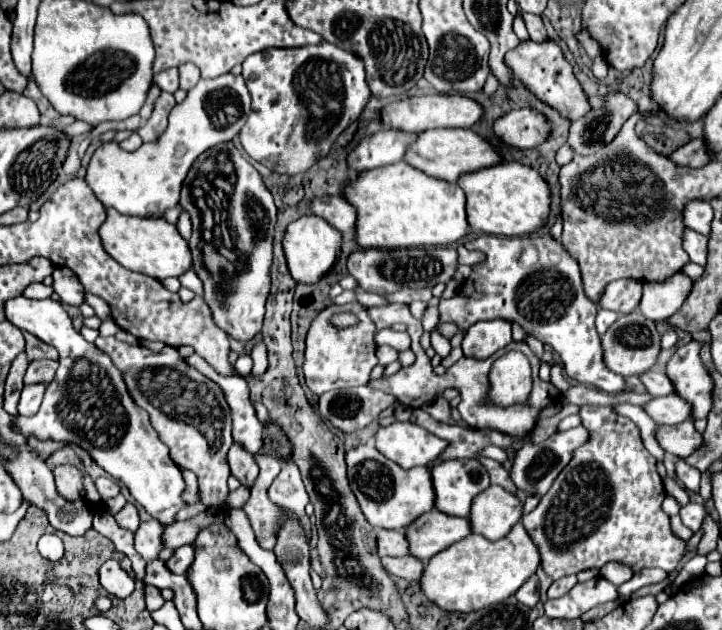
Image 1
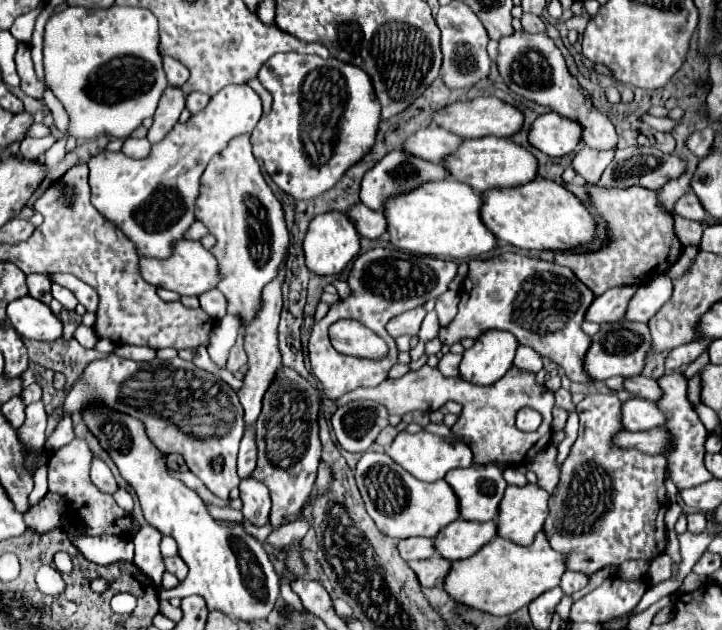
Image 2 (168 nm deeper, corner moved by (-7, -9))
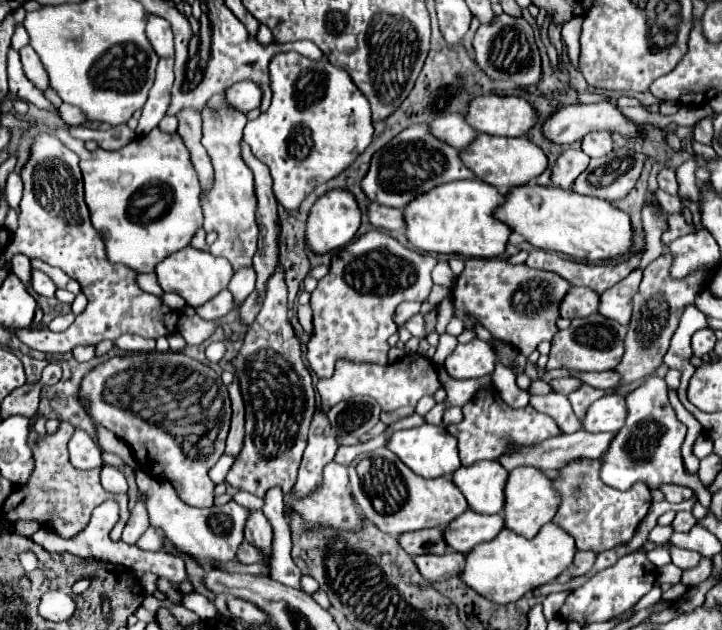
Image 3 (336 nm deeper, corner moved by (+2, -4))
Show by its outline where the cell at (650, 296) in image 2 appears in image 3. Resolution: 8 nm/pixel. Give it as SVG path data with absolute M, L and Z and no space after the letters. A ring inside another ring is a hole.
M636 269L626 279L622 279L616 287L608 289L606 303L600 303L598 313L604 315L606 319L628 325L630 315L632 315L632 295L636 293L636 287L640 285L640 275L642 275L642 271Z

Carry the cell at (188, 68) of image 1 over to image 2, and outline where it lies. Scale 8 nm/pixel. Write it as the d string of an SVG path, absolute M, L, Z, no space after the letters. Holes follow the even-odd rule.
M191 92L191 94L187 94L187 108L189 108L191 114L199 112L201 108L205 108L207 102L209 102L209 96L203 94L203 92Z

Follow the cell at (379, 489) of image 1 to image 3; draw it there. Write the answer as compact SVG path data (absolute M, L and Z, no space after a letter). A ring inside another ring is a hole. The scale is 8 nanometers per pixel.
M388 447L360 453L348 465L348 471L352 495L364 517L388 535L428 527L446 527L452 519L456 519L456 515L468 511L468 501L450 479L424 479L416 475Z

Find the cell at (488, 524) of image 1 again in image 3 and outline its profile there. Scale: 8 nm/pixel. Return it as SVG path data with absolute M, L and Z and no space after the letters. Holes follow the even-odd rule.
M518 467L518 469L510 471L506 495L508 495L508 503L504 505L506 527L528 539L536 537L538 531L554 519L554 515L558 513L560 501L562 501L560 493L554 489L554 481L536 467Z

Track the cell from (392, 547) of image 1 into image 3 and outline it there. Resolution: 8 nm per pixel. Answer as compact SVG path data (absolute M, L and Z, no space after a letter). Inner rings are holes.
M420 529L420 531L410 531L400 535L400 545L408 555L442 555L448 551L448 545L444 543L442 529Z

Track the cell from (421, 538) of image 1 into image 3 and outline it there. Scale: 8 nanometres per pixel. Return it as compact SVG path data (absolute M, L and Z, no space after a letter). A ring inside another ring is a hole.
M468 509L464 515L456 517L450 525L444 527L444 539L450 545L450 549L468 553L476 545L492 541L502 529L504 529L504 517L500 513L482 515Z

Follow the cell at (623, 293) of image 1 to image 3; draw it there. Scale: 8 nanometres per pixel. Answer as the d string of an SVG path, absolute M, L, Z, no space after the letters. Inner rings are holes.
M570 287L564 299L560 301L560 317L576 319L598 313L598 303L600 295L596 295L594 291L588 291L586 287Z

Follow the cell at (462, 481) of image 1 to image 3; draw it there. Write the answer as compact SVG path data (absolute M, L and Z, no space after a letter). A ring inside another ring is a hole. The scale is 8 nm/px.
M478 461L472 467L460 467L454 475L456 487L476 513L500 513L504 509L506 481L508 471L496 461Z

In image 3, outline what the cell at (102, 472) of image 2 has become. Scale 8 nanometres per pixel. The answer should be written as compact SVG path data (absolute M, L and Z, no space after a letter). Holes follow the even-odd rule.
M74 429L74 435L70 437L70 443L68 443L68 451L70 451L70 459L72 459L74 467L92 469L92 467L100 467L102 465L98 445L82 429Z

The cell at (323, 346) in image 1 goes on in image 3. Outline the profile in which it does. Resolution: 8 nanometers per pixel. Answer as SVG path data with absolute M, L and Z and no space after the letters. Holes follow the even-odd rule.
M368 231L344 245L330 263L328 275L318 281L310 297L314 311L314 335L308 341L306 359L318 377L328 377L338 359L354 363L388 363L388 337L398 331L392 315L404 301L424 303L432 289L430 271L436 257L412 251L386 231Z

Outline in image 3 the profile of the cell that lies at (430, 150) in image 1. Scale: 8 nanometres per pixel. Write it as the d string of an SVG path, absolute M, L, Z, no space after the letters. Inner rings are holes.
M480 135L480 139L476 139L476 143L472 143L472 147L462 149L464 163L468 163L468 167L472 167L474 175L484 181L494 185L496 189L508 193L514 187L526 185L532 179L536 179L540 173L544 173L548 169L548 155L534 145L528 137L492 137L492 135Z

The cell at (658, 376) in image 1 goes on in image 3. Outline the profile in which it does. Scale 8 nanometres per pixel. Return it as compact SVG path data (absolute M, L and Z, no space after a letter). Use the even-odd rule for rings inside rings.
M602 371L602 373L572 373L572 377L580 379L582 383L586 383L590 387L604 389L604 391L610 391L620 381L620 375L616 375L614 371Z

